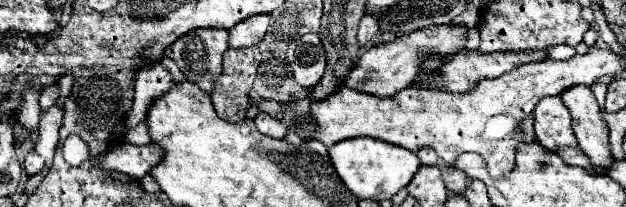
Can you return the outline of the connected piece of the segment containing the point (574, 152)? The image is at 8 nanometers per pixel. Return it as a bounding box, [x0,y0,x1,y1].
[558,147,596,173]

